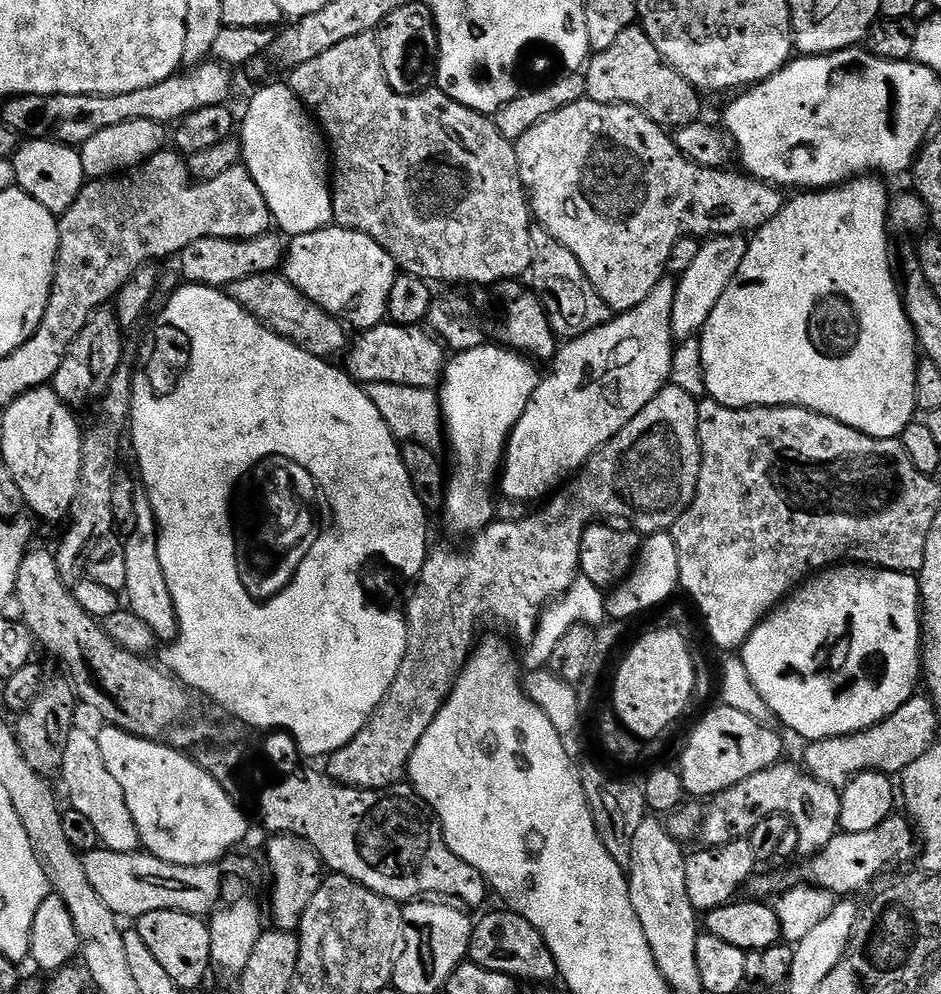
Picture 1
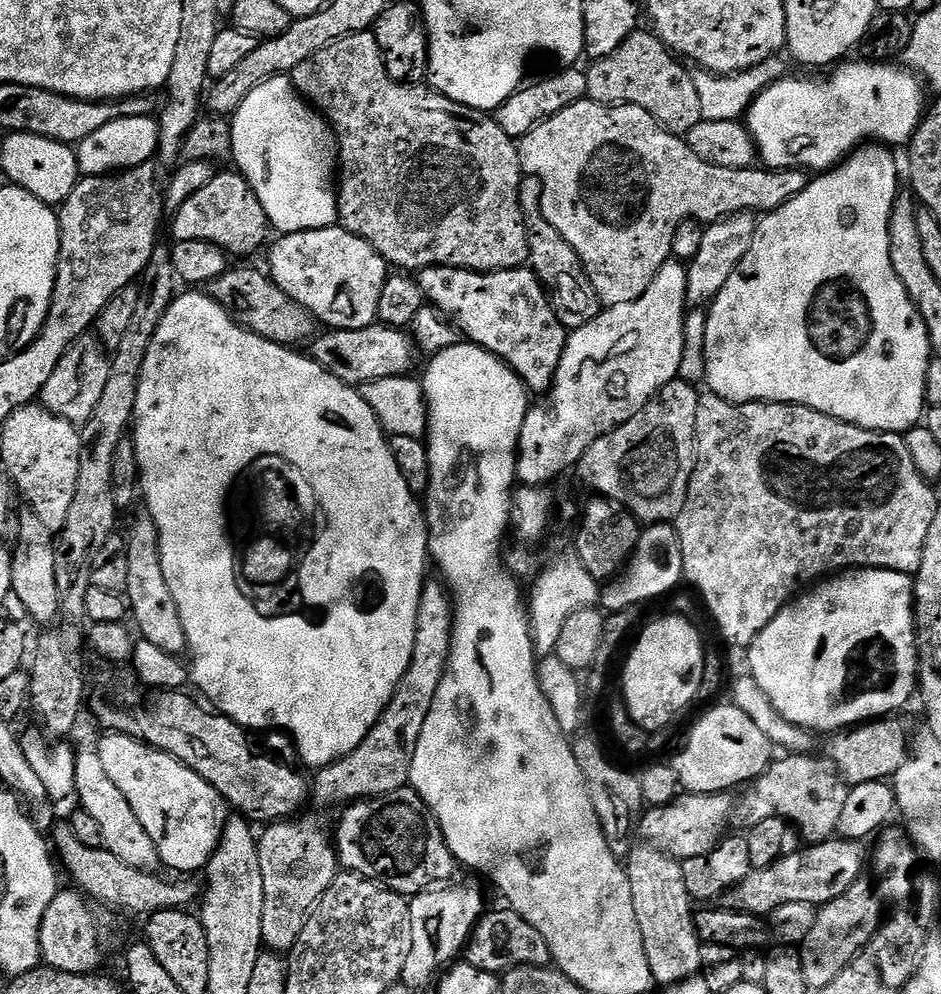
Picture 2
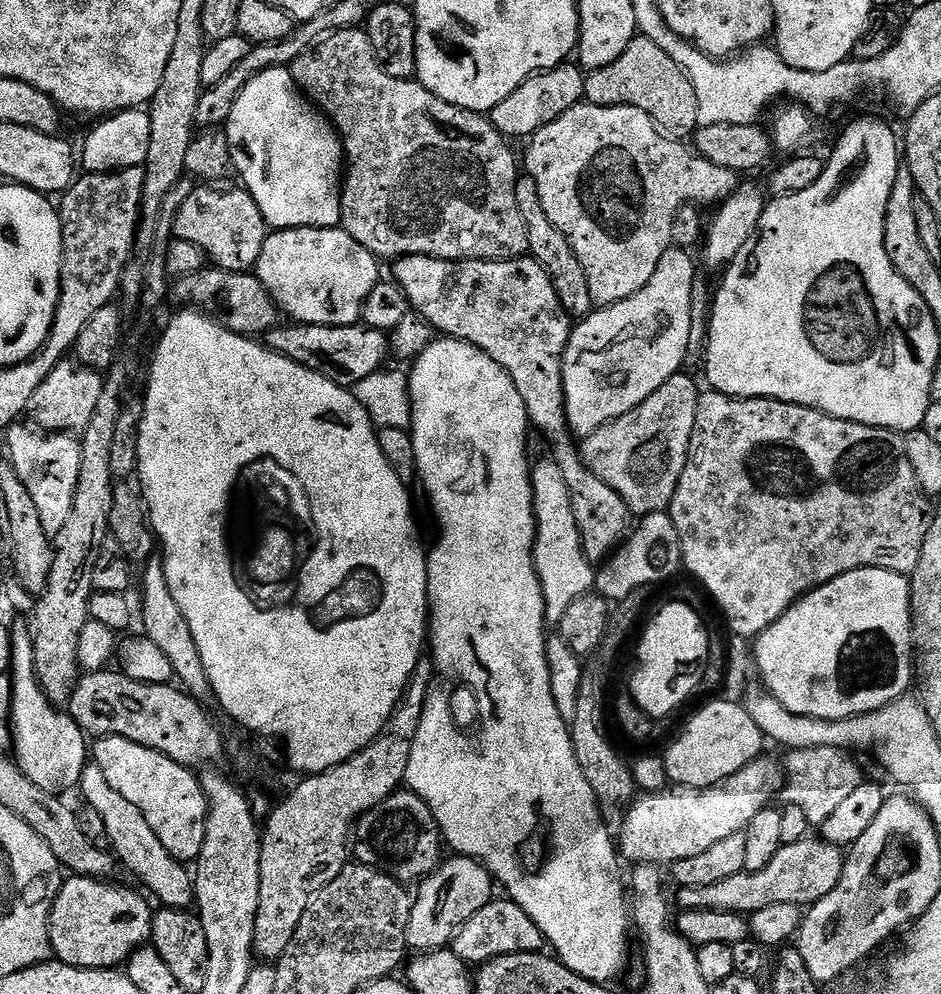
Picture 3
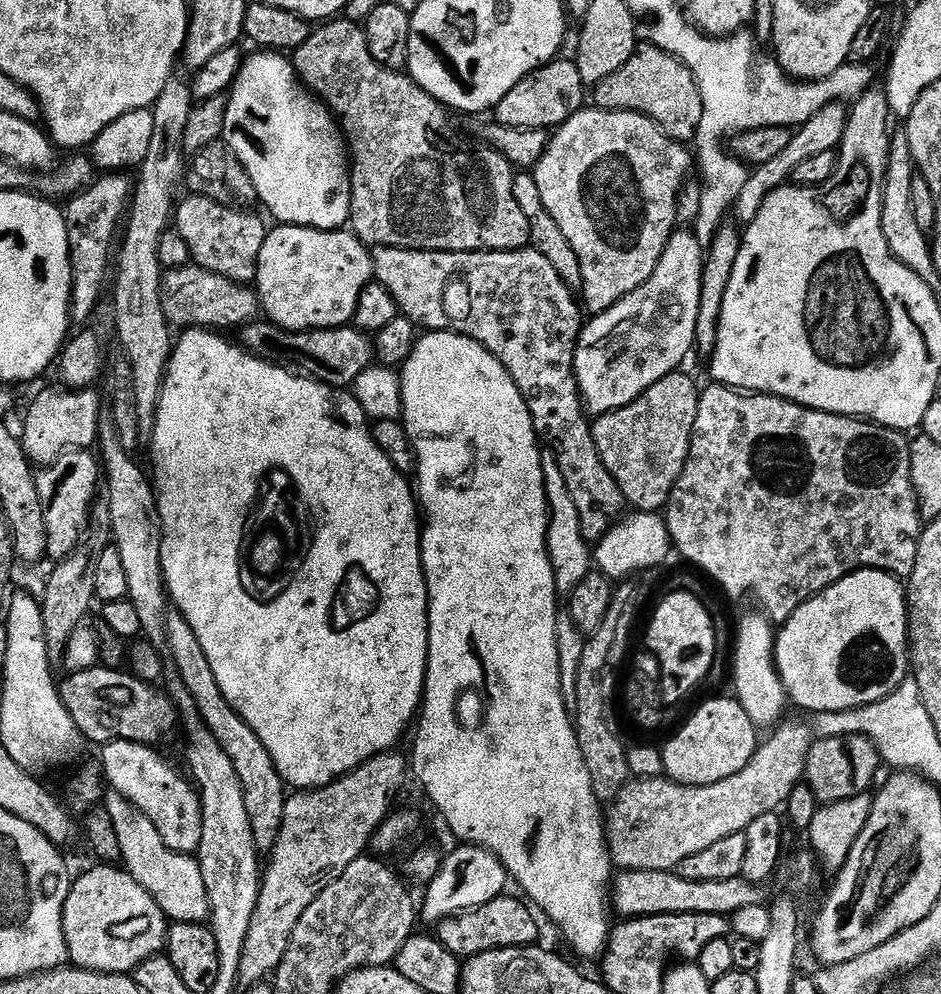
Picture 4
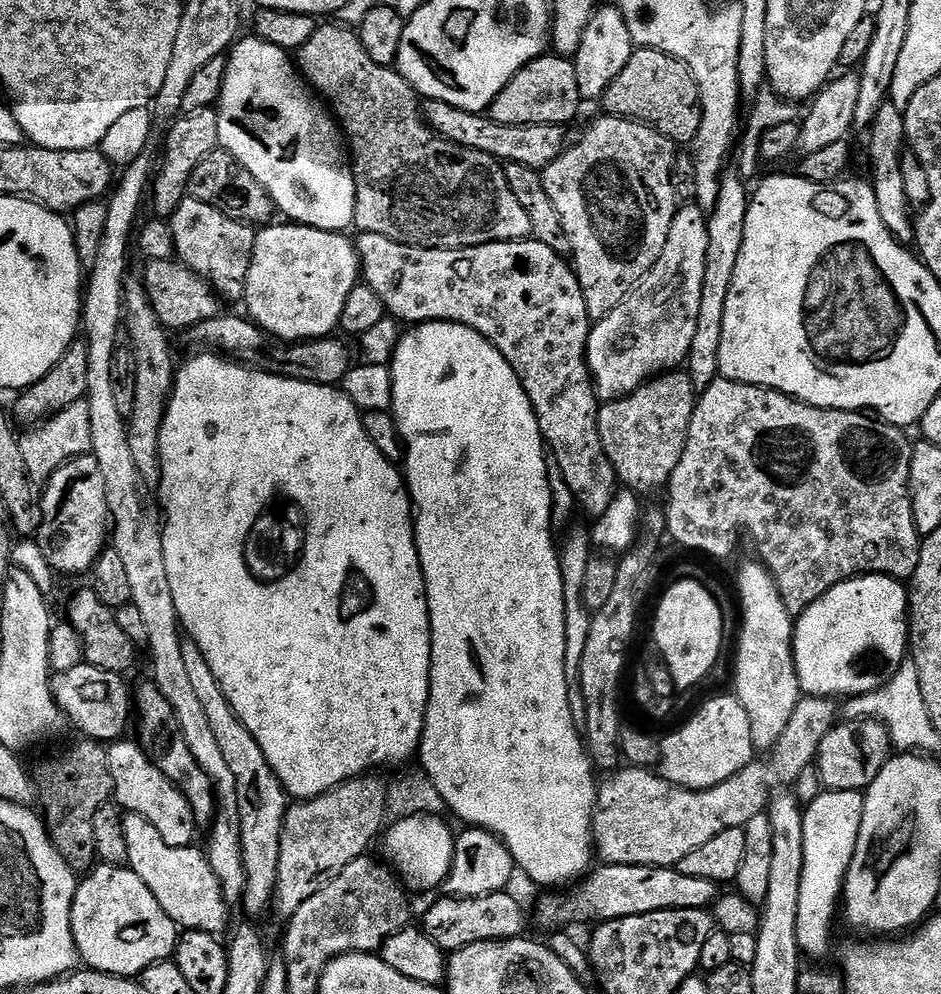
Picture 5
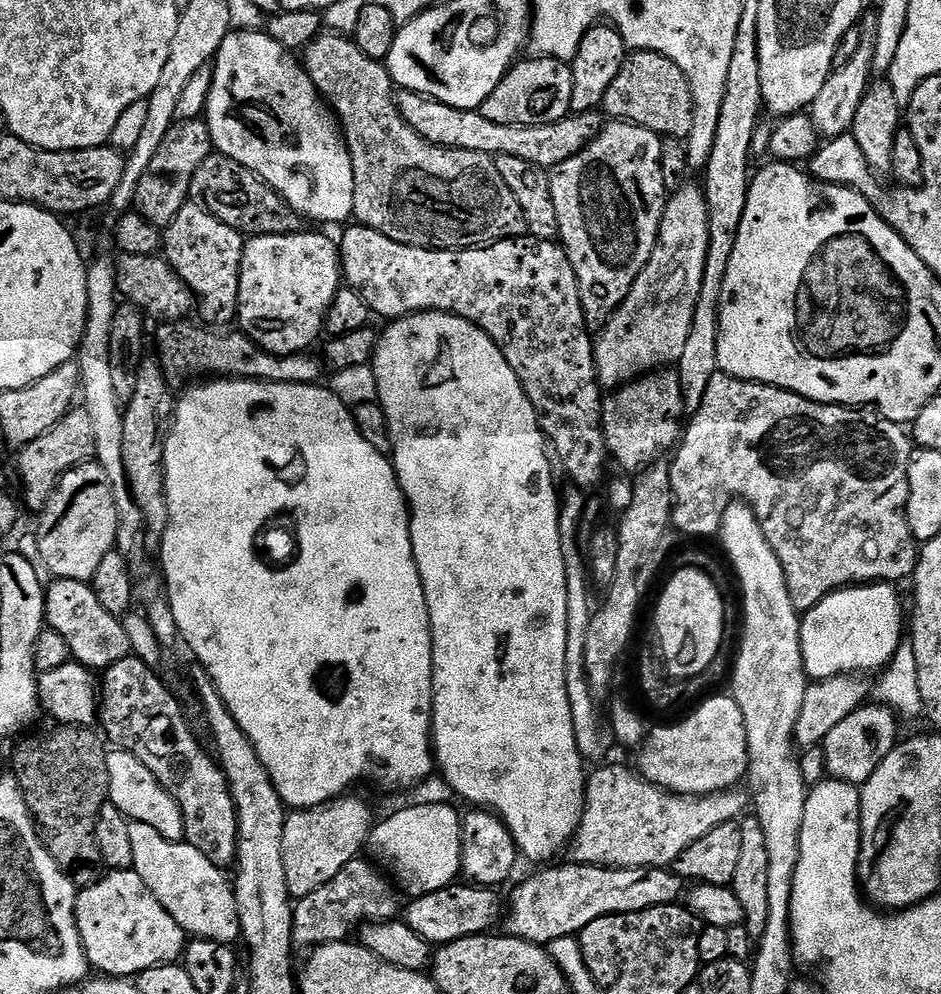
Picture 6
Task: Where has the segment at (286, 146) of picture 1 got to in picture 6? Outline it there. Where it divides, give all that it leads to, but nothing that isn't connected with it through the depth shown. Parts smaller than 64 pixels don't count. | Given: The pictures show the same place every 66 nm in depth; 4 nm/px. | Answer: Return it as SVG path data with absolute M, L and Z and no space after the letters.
M233 30L229 32L227 38L222 42L222 46L216 51L215 80L212 83L210 98L208 99L208 107L206 109L206 119L208 129L212 135L212 142L215 151L222 156L234 158L234 162L238 162L242 166L246 166L252 172L258 173L265 182L272 187L278 195L293 208L295 212L300 213L301 217L312 220L321 220L324 224L340 224L351 221L354 216L354 166L352 159L348 153L348 143L344 140L344 133L327 103L317 92L314 82L308 76L308 71L304 69L303 63L299 59L296 60L291 51L285 50L284 47L269 36L264 30Z

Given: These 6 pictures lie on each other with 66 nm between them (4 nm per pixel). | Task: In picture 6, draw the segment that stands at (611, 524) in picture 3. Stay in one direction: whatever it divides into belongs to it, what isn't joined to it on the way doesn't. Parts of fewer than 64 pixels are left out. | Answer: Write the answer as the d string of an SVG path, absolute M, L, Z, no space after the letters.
M348 226L343 229L344 237L339 237L340 267L342 280L349 288L353 288L368 304L373 313L385 316L385 321L391 322L402 316L412 316L416 312L449 312L455 316L461 316L476 324L489 336L502 350L506 362L510 362L510 370L519 378L524 388L526 398L534 406L536 415L540 418L540 428L544 431L544 438L555 443L559 449L565 467L565 474L569 481L573 480L580 488L592 488L604 476L604 463L609 463L608 448L604 444L604 398L600 376L596 373L596 350L594 336L590 331L584 311L582 310L582 298L578 278L574 274L574 266L568 257L568 251L564 245L556 240L537 240L536 237L525 235L515 240L500 240L497 244L489 244L479 248L419 248L418 246L406 246L402 242L394 242L394 238L386 238L386 234L378 234L378 230L370 230L363 226Z

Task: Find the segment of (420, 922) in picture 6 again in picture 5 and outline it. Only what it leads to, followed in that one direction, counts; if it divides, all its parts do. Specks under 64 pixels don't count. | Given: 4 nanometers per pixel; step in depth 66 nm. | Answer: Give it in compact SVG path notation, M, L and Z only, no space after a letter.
M511 891L495 892L489 896L475 896L462 898L461 896L441 895L441 900L436 900L424 912L422 930L446 954L462 950L466 946L474 946L474 942L490 942L491 940L515 940L525 935L524 927L528 920L524 917L524 908L511 896Z

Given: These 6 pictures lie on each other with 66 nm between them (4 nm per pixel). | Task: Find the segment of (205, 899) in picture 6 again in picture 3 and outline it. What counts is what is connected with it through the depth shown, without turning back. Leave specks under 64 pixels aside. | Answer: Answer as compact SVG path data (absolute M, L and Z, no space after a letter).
M94 762L84 769L79 791L84 792L85 802L92 807L89 809L102 817L102 832L105 837L108 835L108 840L112 843L110 848L115 859L119 863L121 860L161 900L159 903L163 907L187 909L194 900L193 877L189 869L188 872L184 869L187 867L181 861L168 855L158 834L150 830L150 822L142 818L142 810L126 802L126 798L122 798L122 794L118 794L118 790L114 790L110 782L106 782L106 774L102 774L102 770Z

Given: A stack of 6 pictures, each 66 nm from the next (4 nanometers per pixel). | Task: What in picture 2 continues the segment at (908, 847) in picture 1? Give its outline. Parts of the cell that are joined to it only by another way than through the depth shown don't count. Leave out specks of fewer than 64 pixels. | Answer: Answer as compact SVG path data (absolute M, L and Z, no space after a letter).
M833 838L824 840L821 844L808 844L797 852L785 851L783 856L778 857L770 866L765 868L753 868L738 886L734 886L722 897L723 907L735 912L749 912L752 916L761 918L771 917L772 912L778 910L780 906L787 903L802 902L815 906L829 904L834 898L846 894L850 886L865 871L866 861L869 859L869 849L864 849L865 845L858 840L845 840L843 838Z

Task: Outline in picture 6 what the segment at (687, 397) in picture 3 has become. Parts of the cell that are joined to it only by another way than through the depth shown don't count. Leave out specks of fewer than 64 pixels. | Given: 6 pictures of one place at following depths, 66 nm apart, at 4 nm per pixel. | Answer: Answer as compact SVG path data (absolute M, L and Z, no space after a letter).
M657 370L639 376L637 380L622 384L605 395L604 444L608 455L626 471L639 474L675 449L680 442L685 420L684 387L679 371Z

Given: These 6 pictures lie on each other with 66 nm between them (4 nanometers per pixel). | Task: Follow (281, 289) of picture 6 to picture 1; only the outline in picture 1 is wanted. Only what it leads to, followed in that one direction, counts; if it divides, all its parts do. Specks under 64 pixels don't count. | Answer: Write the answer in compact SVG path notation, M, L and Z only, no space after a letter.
M329 226L314 230L310 234L293 236L287 241L282 275L298 290L302 290L302 294L306 294L310 302L318 302L318 306L322 306L322 310L330 313L335 320L349 329L363 330L385 323L390 290L394 287L398 269L394 258L390 258L390 254L386 254L386 250L382 250L382 246L374 242L374 238L349 228Z

